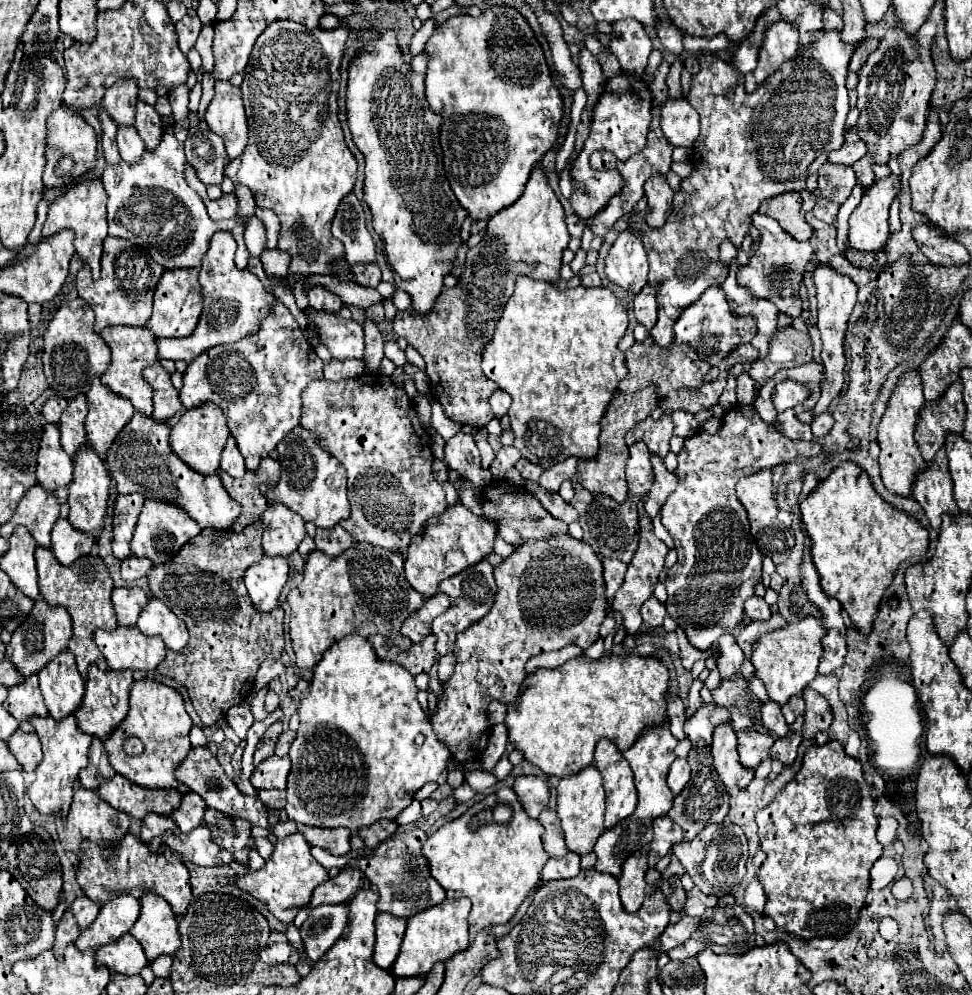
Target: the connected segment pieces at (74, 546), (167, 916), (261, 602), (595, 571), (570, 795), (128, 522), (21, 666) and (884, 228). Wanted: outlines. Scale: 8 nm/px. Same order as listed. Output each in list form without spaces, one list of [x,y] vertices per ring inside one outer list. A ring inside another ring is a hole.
[[[59,518],[51,532],[51,552],[63,566],[71,566],[77,558],[87,556],[93,544],[89,534],[77,532],[65,518]]]
[[[147,892],[141,898],[141,916],[129,932],[143,946],[147,962],[153,962],[161,954],[173,956],[179,950],[177,918],[161,896]]]
[[[265,556],[261,562],[253,564],[245,572],[245,586],[249,592],[249,598],[257,612],[267,614],[273,608],[277,608],[279,594],[289,578],[289,566],[287,558],[269,558]]]
[[[569,534],[555,536],[547,540],[529,540],[523,546],[517,546],[515,552],[495,568],[497,594],[491,610],[469,626],[455,644],[455,670],[447,682],[443,682],[443,696],[439,696],[433,712],[433,730],[439,742],[443,742],[451,758],[459,764],[477,762],[487,748],[487,738],[491,736],[491,724],[487,706],[491,700],[501,704],[513,704],[521,692],[525,680],[525,664],[529,658],[561,650],[569,644],[579,648],[589,648],[599,638],[599,626],[607,616],[607,596],[603,582],[603,566],[599,556],[583,540],[575,540]]]
[[[589,766],[583,772],[563,778],[557,784],[557,814],[561,820],[561,828],[565,832],[567,848],[579,856],[593,852],[593,844],[597,836],[605,830],[603,816],[605,816],[605,790],[601,784],[601,774],[597,768]]]
[[[127,494],[119,496],[115,502],[115,518],[113,518],[113,554],[119,560],[125,560],[131,556],[131,536],[139,518],[139,512],[143,508],[145,496]]]
[[[37,600],[33,606],[33,612],[29,614],[29,620],[25,620],[25,624],[21,624],[21,628],[13,632],[13,638],[9,644],[13,666],[25,678],[29,678],[31,674],[37,674],[45,664],[49,664],[57,654],[61,654],[67,648],[71,636],[73,636],[71,620],[65,608],[49,608],[49,604],[45,604],[43,600]]]
[[[897,176],[877,180],[869,192],[863,194],[861,204],[849,218],[849,246],[861,252],[881,252],[891,236],[887,212],[893,198],[899,194],[901,182]]]

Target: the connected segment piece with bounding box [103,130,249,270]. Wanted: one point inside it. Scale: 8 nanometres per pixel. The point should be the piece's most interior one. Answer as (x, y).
(183, 241)

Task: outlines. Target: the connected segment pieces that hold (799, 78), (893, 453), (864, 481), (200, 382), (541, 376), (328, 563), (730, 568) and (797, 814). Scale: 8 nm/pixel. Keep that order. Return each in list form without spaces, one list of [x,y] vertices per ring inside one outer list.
[[[821,30],[813,36],[817,40],[817,48],[801,52],[797,60],[787,60],[781,70],[769,76],[769,80],[765,80],[765,84],[761,84],[761,88],[757,88],[753,94],[745,92],[743,74],[737,72],[737,68],[721,60],[717,54],[699,56],[701,72],[693,76],[691,90],[687,92],[689,104],[701,116],[701,134],[693,146],[693,172],[681,182],[683,192],[675,194],[673,212],[665,222],[665,228],[649,232],[641,220],[645,212],[633,218],[633,224],[645,232],[643,246],[649,258],[649,284],[659,284],[659,320],[651,330],[651,338],[661,348],[669,348],[671,328],[681,310],[693,304],[693,300],[697,300],[697,296],[701,296],[701,292],[705,292],[709,286],[719,286],[727,278],[727,268],[723,268],[719,260],[719,244],[729,239],[739,247],[739,255],[745,255],[741,245],[747,230],[751,228],[751,216],[757,212],[759,204],[781,192],[805,190],[807,178],[827,162],[829,152],[841,148],[843,144],[843,126],[849,112],[845,78],[853,48],[841,42],[839,32]]]
[[[911,370],[911,372],[903,374],[903,378],[899,380],[899,384],[891,396],[891,402],[887,406],[887,412],[883,414],[883,420],[877,428],[879,446],[881,446],[881,456],[879,456],[881,478],[883,478],[885,488],[899,496],[911,496],[917,474],[927,468],[927,464],[917,448],[917,442],[913,438],[923,404],[925,404],[925,398],[923,398],[923,388],[921,388],[921,376],[917,370]]]
[[[851,460],[839,464],[819,488],[803,498],[799,508],[823,592],[841,602],[861,634],[869,634],[879,602],[891,586],[897,568],[905,560],[927,554],[927,530],[913,516],[883,502],[869,476]]]
[[[275,298],[261,330],[233,344],[209,348],[193,360],[183,376],[179,398],[185,408],[197,408],[205,402],[217,404],[225,418],[247,470],[255,470],[261,458],[297,426],[301,414],[301,392],[309,382],[323,378],[323,362],[305,340],[297,320],[287,306]]]
[[[521,278],[517,280],[515,284],[515,292],[511,296],[511,300],[507,302],[505,310],[503,310],[503,316],[501,320],[497,322],[497,328],[495,328],[495,336],[493,340],[485,346],[485,352],[483,352],[483,362],[481,362],[481,368],[485,372],[485,376],[489,380],[493,380],[501,390],[505,390],[507,394],[511,394],[513,398],[513,404],[509,408],[509,418],[511,418],[511,426],[513,426],[513,432],[515,432],[515,444],[517,450],[521,452],[521,456],[541,468],[549,468],[569,456],[575,456],[575,458],[595,458],[597,452],[599,452],[599,432],[601,432],[601,426],[599,426],[599,420],[603,418],[615,390],[617,390],[617,384],[627,376],[627,364],[625,364],[625,354],[617,348],[617,342],[619,338],[625,334],[627,330],[627,310],[625,306],[617,300],[617,296],[605,288],[605,286],[599,287],[585,287],[577,286],[577,288],[567,288],[567,292],[561,292],[559,288],[555,288],[553,284],[545,284],[543,280],[529,280],[529,278]]]
[[[355,542],[353,548],[337,558],[329,558],[317,550],[311,552],[303,582],[289,592],[287,602],[291,606],[289,634],[297,654],[297,666],[301,670],[313,670],[325,650],[347,634],[359,634],[363,638],[381,634],[401,650],[409,650],[411,644],[401,636],[401,626],[409,614],[423,606],[425,598],[417,596],[409,586],[401,554],[373,548],[367,542]]]
[[[743,404],[731,408],[725,414],[725,420],[715,434],[699,430],[697,434],[689,436],[689,440],[685,440],[683,450],[677,456],[679,468],[675,474],[679,478],[679,486],[673,492],[673,496],[669,496],[669,500],[661,510],[661,522],[673,536],[678,554],[675,570],[669,570],[665,582],[669,592],[665,608],[667,614],[673,616],[675,620],[685,620],[683,624],[685,634],[695,648],[699,650],[711,648],[719,640],[719,636],[723,636],[725,632],[733,632],[743,622],[745,616],[743,602],[755,594],[755,586],[761,582],[761,574],[763,574],[763,554],[759,552],[749,532],[747,512],[743,504],[735,498],[735,484],[739,482],[741,476],[749,476],[763,468],[773,468],[777,464],[791,462],[797,456],[809,458],[821,454],[823,454],[823,446],[819,442],[789,440],[781,436],[773,424],[761,420],[761,416],[753,406],[743,406]]]
[[[831,740],[823,746],[811,746],[803,758],[803,766],[777,798],[757,814],[761,850],[767,854],[757,872],[767,894],[765,916],[773,918],[777,930],[785,930],[795,938],[843,938],[847,928],[859,920],[869,892],[869,870],[881,856],[883,846],[875,838],[877,814],[871,788],[863,778],[857,758],[845,754],[843,744]]]

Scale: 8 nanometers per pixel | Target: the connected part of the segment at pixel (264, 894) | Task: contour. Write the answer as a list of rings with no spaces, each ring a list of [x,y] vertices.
[[[291,834],[285,836],[281,840],[277,840],[275,844],[275,852],[273,856],[267,860],[267,864],[257,870],[257,872],[249,872],[243,878],[237,878],[237,886],[245,892],[249,892],[253,898],[257,898],[261,904],[265,904],[265,908],[285,926],[289,926],[293,922],[293,918],[297,916],[297,912],[301,908],[309,906],[311,900],[311,892],[315,886],[319,886],[321,882],[329,880],[327,870],[311,856],[309,852],[309,844],[305,842],[303,834]]]

